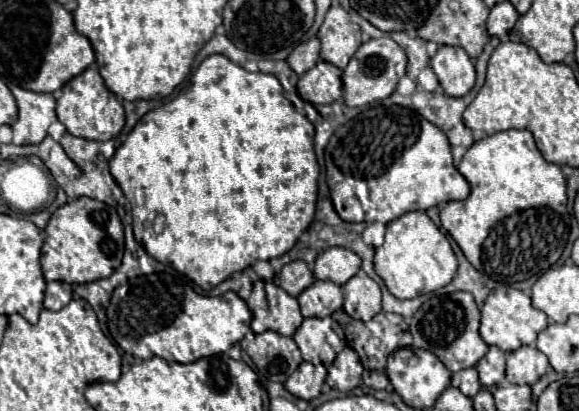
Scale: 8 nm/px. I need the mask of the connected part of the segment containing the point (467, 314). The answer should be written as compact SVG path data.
M465 291L431 297L413 315L409 327L413 335L413 345L435 353L451 371L461 371L477 365L477 361L489 349L489 345L479 335L479 309L473 301L473 295Z

